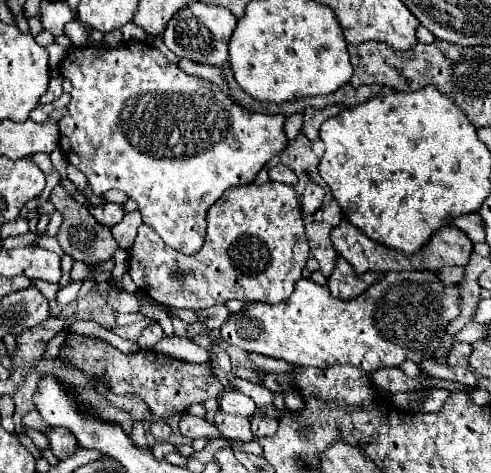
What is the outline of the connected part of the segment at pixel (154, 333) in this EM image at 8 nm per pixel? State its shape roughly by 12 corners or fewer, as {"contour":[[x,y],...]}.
{"contour":[[159,324],[147,326],[139,338],[141,348],[153,348],[163,338]]}

